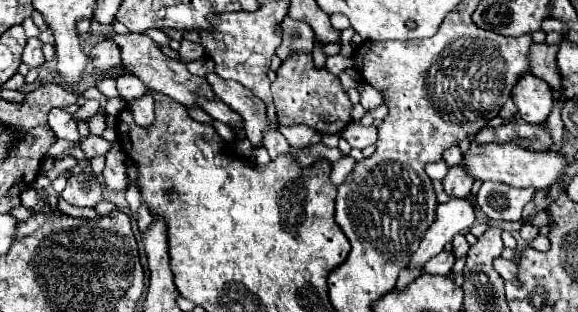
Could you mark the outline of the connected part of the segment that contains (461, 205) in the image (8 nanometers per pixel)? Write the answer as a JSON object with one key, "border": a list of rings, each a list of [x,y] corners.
{"border":[[[451,198],[449,202],[439,204],[435,224],[431,224],[431,228],[425,232],[419,250],[413,254],[409,262],[409,268],[413,270],[415,266],[425,266],[427,260],[445,250],[447,242],[451,242],[455,234],[459,234],[465,228],[469,230],[473,222],[475,222],[475,212],[467,200]]]}

